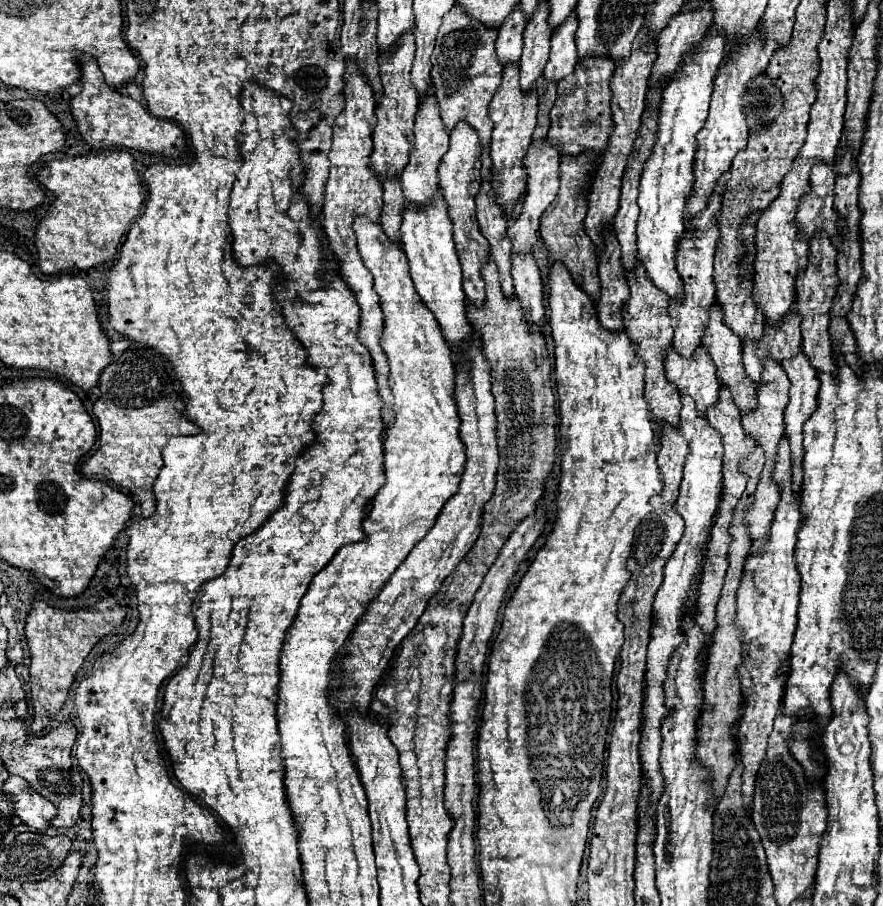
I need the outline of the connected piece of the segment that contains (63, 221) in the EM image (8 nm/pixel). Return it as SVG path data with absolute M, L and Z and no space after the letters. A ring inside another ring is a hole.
M106 150L102 154L52 160L40 170L38 182L44 184L56 196L50 212L46 214L46 218L40 222L40 226L36 230L40 270L44 274L58 274L60 270L66 270L66 268L92 270L104 262L114 260L124 232L140 216L142 204L146 198L146 188L134 170L134 158L126 150L122 150L122 152Z

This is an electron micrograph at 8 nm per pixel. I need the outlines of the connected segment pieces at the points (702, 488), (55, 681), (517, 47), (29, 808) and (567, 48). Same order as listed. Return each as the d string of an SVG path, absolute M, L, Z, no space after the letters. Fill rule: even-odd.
M682 396L682 410L680 410L680 432L688 440L688 456L684 464L684 478L680 484L680 496L676 500L676 510L684 518L686 528L684 536L676 546L676 552L664 566L664 580L654 600L654 622L650 632L648 644L648 670L646 670L646 692L644 692L644 726L642 726L642 742L640 742L640 762L644 770L646 782L650 782L650 810L658 808L658 798L662 794L662 774L658 774L658 746L662 744L662 736L658 734L658 726L662 726L662 714L666 714L666 706L662 706L662 678L666 678L666 662L670 660L670 650L682 642L678 638L678 622L682 622L682 606L688 594L696 590L694 578L702 572L702 558L708 544L708 532L714 522L716 508L720 504L720 490L722 490L722 436L716 434L712 424L706 416L702 416L694 400L690 396Z
M104 598L98 604L94 604L94 612L92 610L66 612L66 610L50 608L44 602L34 602L32 612L26 618L26 638L28 638L30 658L32 658L30 692L32 692L32 706L34 706L34 720L30 728L34 734L42 732L48 726L48 722L60 712L60 708L68 698L68 690L76 680L76 672L82 668L94 644L98 644L102 636L106 636L116 626L120 626L124 622L124 616L126 616L124 608L118 606L114 598Z
M518 6L504 18L502 26L498 28L496 52L498 60L506 66L510 62L518 62L522 54L522 32L526 28L526 14L518 10Z
M10 776L4 784L4 792L12 798L16 816L24 824L36 830L48 830L52 826L52 820L58 814L56 806L44 796L38 796L34 790L30 790L24 780L20 780L18 776Z
M572 10L572 14L562 22L562 26L552 36L550 60L544 68L544 76L548 80L558 82L564 76L574 72L574 66L578 62L578 50L574 42L576 28L578 28L578 16L576 16L576 10Z

